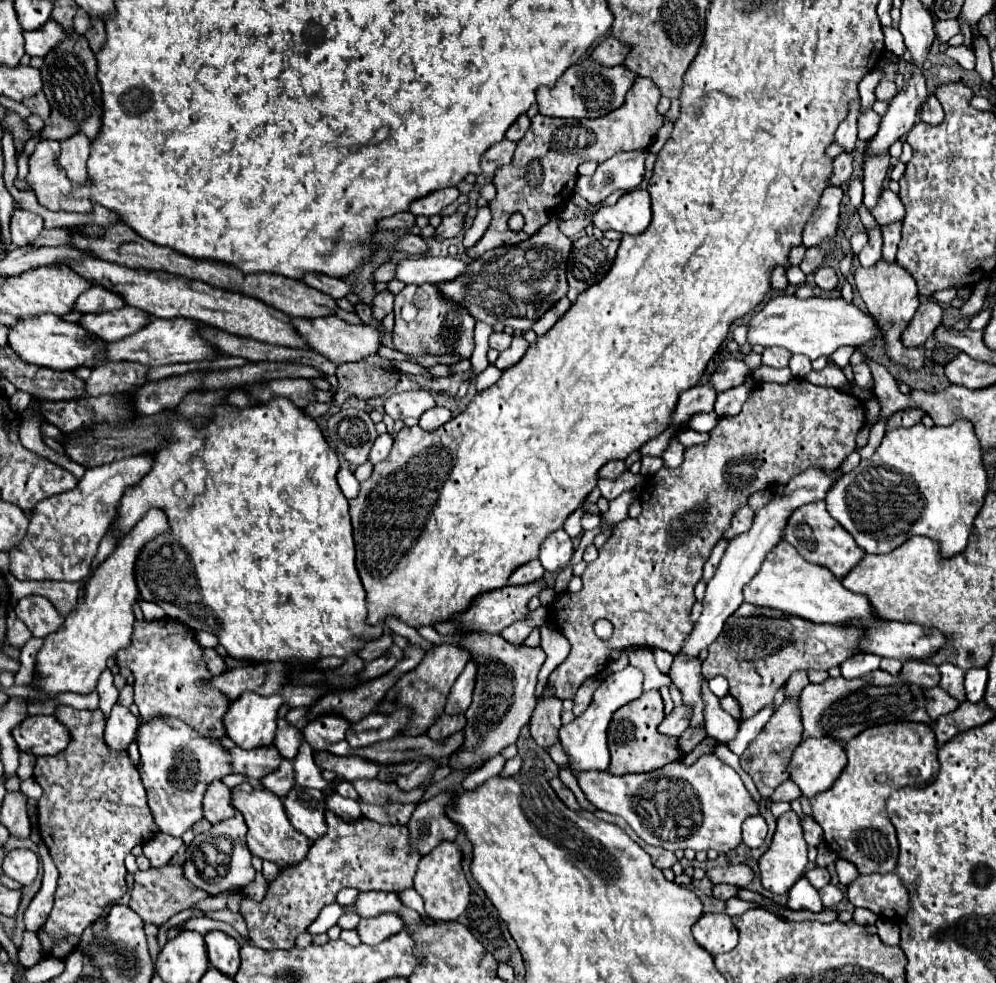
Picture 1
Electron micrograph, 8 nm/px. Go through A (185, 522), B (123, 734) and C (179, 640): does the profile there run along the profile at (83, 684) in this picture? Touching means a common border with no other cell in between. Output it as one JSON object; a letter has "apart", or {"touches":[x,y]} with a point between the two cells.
{"A":{"touches":[147,543]},"B":"apart","C":{"touches":[132,640]}}

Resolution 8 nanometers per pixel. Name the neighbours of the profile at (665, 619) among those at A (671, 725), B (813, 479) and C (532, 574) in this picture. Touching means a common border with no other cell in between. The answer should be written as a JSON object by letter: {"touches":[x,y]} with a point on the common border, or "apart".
{"A":"apart","B":{"touches":[809,469]},"C":"apart"}

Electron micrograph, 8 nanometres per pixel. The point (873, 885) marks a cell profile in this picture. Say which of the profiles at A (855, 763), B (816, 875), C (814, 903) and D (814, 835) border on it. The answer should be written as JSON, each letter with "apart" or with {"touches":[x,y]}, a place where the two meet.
{"A":{"touches":[877,873]},"B":"apart","C":"apart","D":"apart"}

